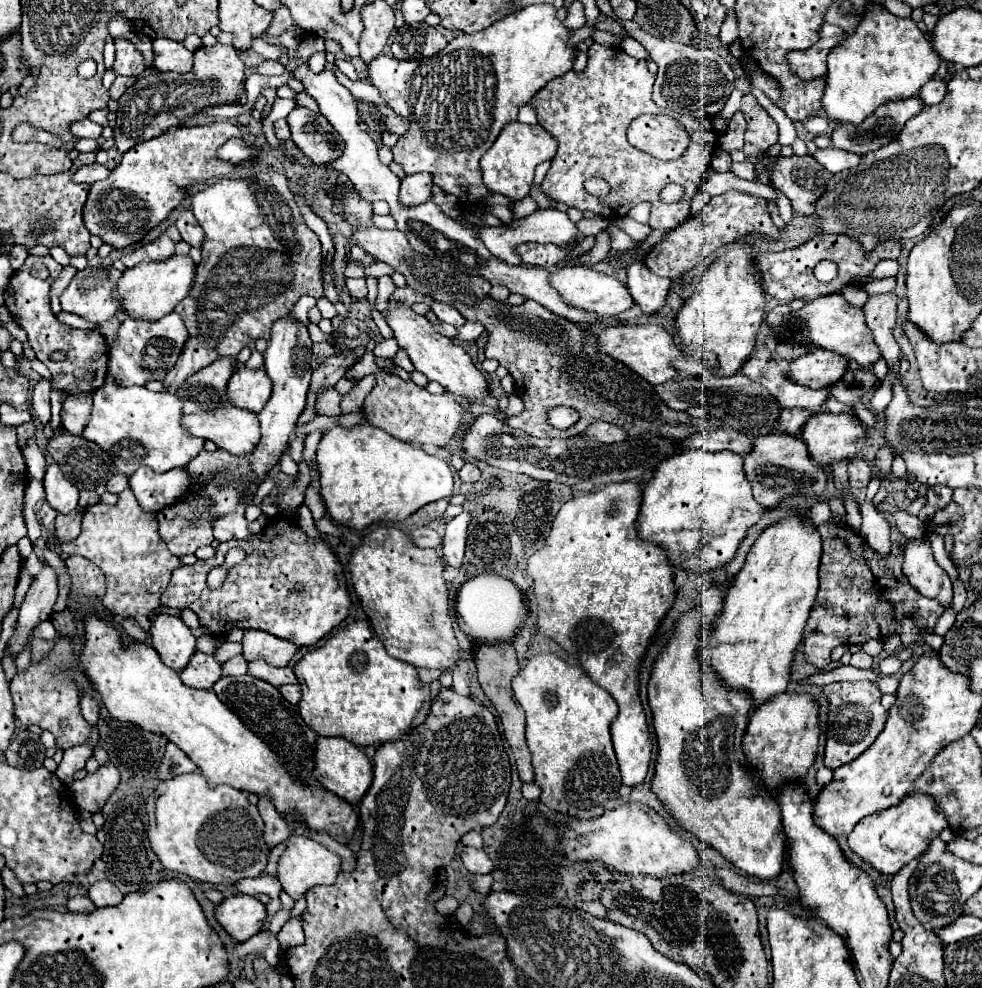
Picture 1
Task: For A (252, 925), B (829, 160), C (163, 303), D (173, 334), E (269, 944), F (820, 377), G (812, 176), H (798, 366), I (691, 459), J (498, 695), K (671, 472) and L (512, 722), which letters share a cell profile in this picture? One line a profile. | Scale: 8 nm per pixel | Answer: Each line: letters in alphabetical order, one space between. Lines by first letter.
A
B
C
D
E
F H
G
I K
J L

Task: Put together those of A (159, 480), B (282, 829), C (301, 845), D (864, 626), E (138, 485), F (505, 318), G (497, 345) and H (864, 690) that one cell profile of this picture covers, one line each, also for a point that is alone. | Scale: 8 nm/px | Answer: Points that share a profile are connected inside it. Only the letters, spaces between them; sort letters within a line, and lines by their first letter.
A E
B
C
D
F G
H

